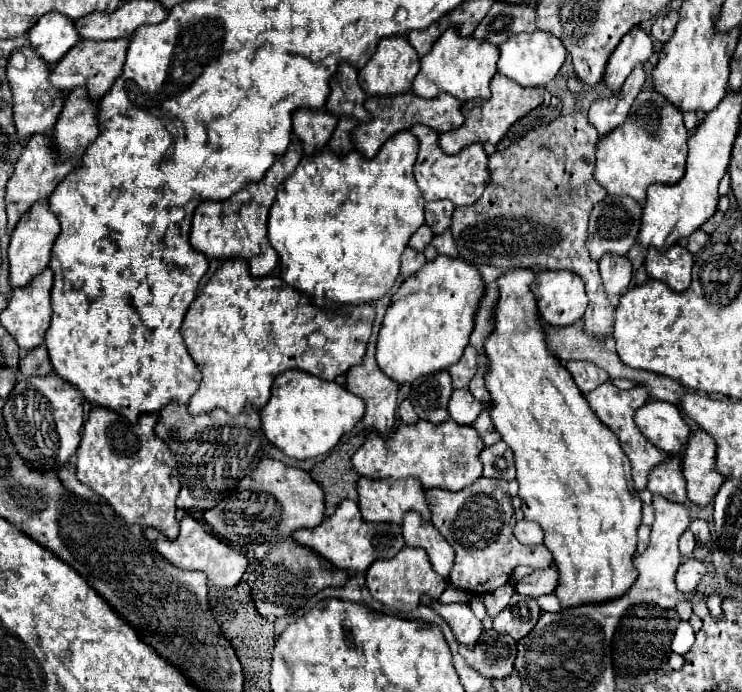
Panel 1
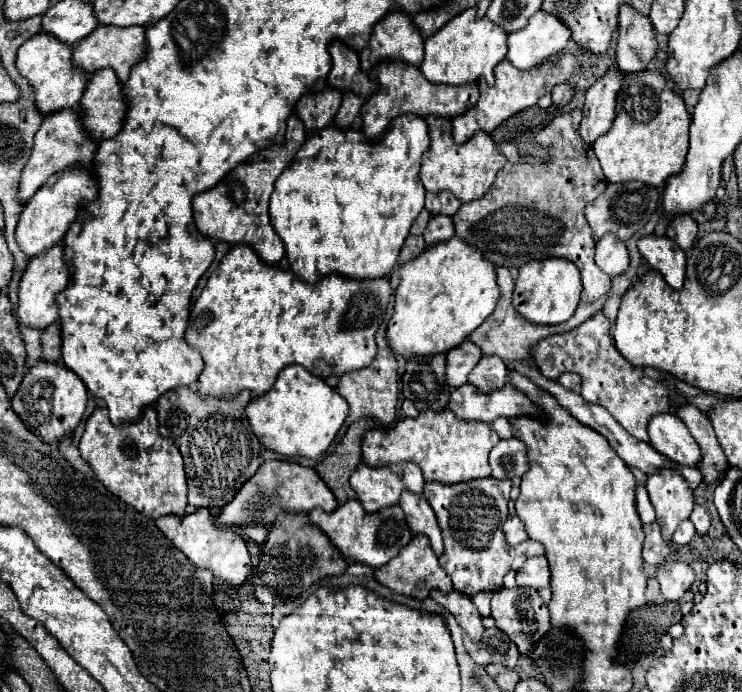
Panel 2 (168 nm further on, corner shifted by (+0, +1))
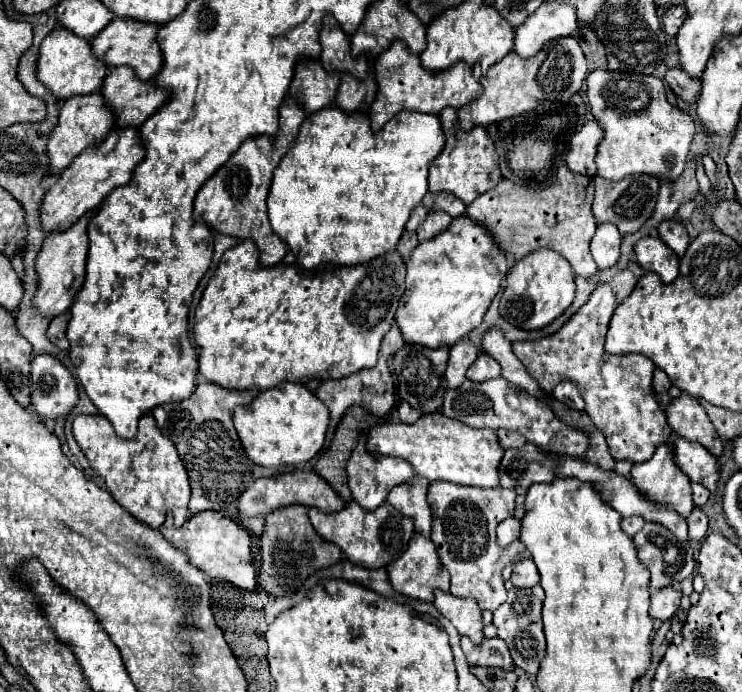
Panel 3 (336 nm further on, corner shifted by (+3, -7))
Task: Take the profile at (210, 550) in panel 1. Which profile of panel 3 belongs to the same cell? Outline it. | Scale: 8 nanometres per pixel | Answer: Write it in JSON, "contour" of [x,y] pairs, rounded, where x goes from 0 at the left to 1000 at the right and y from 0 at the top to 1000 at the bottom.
{"contour":[[[271,740],[271,746],[257,746],[244,763],[233,763],[233,746],[228,743],[214,766],[239,795],[252,801],[263,821],[282,829],[287,838],[311,841],[325,853],[344,853],[346,829],[338,803],[338,775],[317,751],[295,740]]]}

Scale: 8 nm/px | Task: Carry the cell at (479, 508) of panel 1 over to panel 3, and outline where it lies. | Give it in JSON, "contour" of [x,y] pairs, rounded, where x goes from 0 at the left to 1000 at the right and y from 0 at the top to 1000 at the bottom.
{"contour":[[[581,699],[575,725],[584,743],[581,780],[594,815],[608,829],[608,858],[635,861],[648,882],[667,882],[683,864],[675,824],[681,815],[697,815],[708,789],[702,783],[675,792],[667,780],[667,763],[694,737],[694,708],[681,705],[621,705],[619,699]]]}

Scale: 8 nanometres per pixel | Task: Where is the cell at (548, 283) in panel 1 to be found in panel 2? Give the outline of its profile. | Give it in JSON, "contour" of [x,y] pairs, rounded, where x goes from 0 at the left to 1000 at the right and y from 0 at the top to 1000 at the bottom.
{"contour":[[[741,373],[741,376],[720,376],[701,387],[701,396],[695,402],[690,439],[701,457],[706,457],[712,465],[720,468],[755,468],[763,465],[779,436],[784,422],[784,405],[779,387],[768,376],[757,373]]]}

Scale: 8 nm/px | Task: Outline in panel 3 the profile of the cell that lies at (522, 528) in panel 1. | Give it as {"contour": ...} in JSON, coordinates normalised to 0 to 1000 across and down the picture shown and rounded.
{"contour":[[[683,749],[670,760],[670,783],[673,789],[683,792],[686,786],[691,786],[699,777],[699,763],[702,763],[702,751],[697,749]]]}

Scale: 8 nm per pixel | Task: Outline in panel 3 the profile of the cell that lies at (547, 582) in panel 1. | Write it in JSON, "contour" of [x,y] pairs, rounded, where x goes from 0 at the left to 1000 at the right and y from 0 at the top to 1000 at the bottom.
{"contour":[[[716,806],[702,809],[689,829],[689,841],[697,850],[718,850],[726,844],[726,824]]]}

